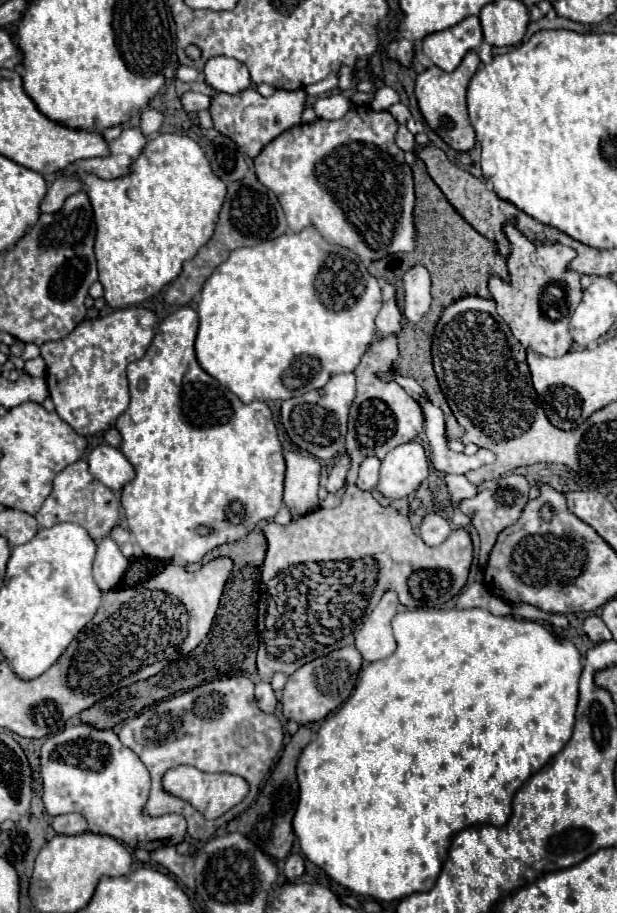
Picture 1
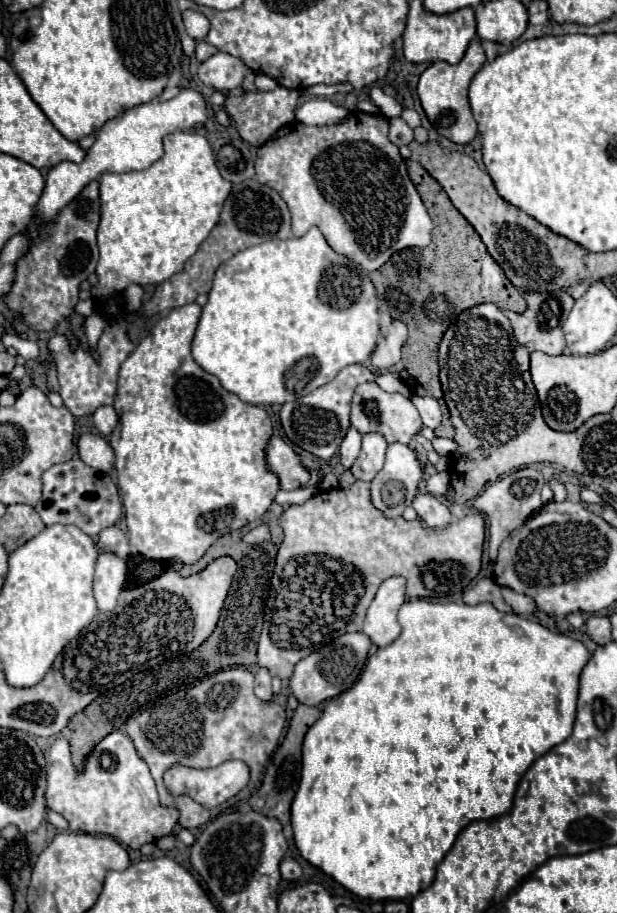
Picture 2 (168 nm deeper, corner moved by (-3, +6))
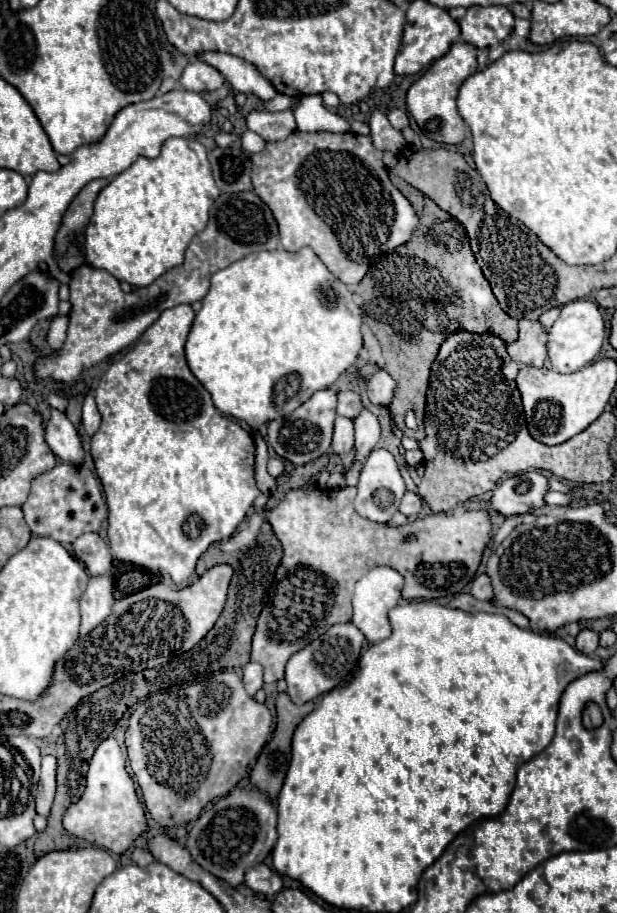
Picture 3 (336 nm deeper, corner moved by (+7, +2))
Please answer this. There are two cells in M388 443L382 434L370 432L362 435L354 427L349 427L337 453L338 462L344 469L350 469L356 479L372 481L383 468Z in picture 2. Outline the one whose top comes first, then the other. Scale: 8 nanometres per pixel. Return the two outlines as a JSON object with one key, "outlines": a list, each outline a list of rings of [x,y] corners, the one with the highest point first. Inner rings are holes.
{"outlines":[[[[349,427],[347,435],[343,440],[340,449],[337,453],[338,462],[341,463],[344,469],[350,469],[358,458],[362,447],[362,434],[354,427]]],[[[370,432],[362,435],[362,447],[358,458],[351,466],[350,471],[356,479],[372,481],[383,468],[388,443],[382,434]]]]}

